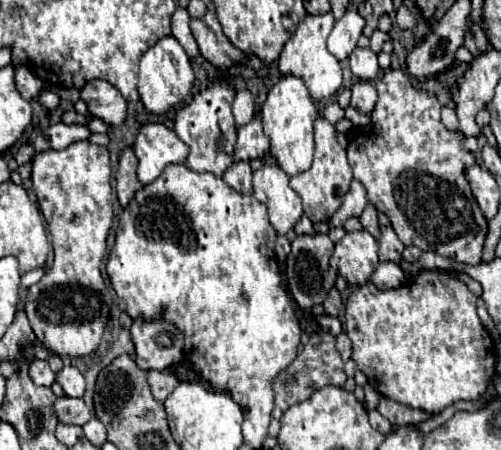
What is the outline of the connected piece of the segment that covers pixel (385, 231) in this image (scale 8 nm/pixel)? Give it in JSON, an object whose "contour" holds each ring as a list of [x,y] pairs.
{"contour":[[[379,213],[379,227],[381,227],[379,261],[395,261],[395,263],[399,263],[405,245],[399,241],[399,237],[395,235],[389,219],[383,213]]]}

